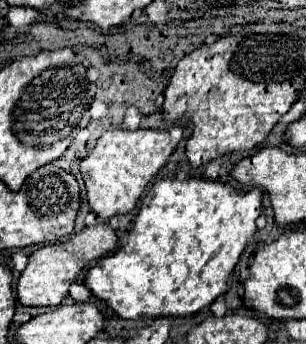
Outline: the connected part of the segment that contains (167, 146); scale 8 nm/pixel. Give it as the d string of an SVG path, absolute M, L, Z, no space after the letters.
M172 126L166 130L114 128L104 132L96 142L94 150L80 162L80 172L86 184L90 210L96 212L102 220L108 220L114 214L130 212L136 206L148 182L168 162L170 154L184 138L184 132L184 126Z

